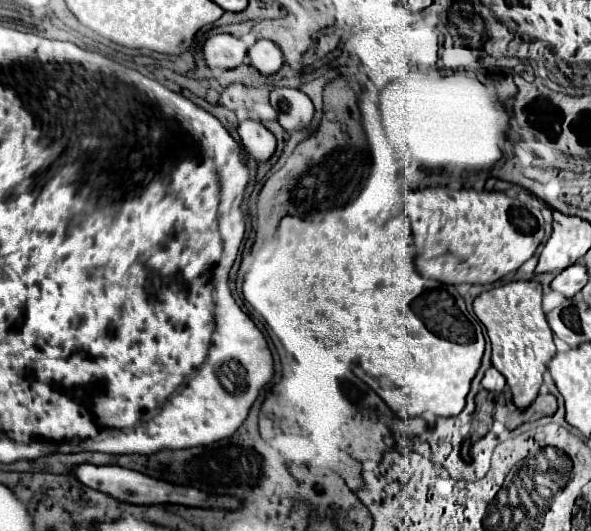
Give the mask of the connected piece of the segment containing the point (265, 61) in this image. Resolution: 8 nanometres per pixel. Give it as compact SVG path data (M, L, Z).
M257 40L249 48L247 58L249 58L249 66L253 66L261 76L271 76L283 66L279 48L269 40Z

